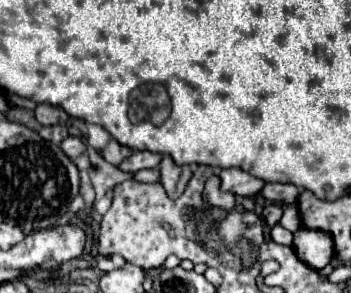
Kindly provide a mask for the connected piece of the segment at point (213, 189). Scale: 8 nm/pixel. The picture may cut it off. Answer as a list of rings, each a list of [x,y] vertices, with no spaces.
[[[212,175],[212,177],[206,181],[204,199],[206,199],[212,207],[220,207],[220,209],[226,209],[226,211],[230,211],[230,209],[234,207],[234,195],[220,189],[220,177],[218,177],[218,175]]]

